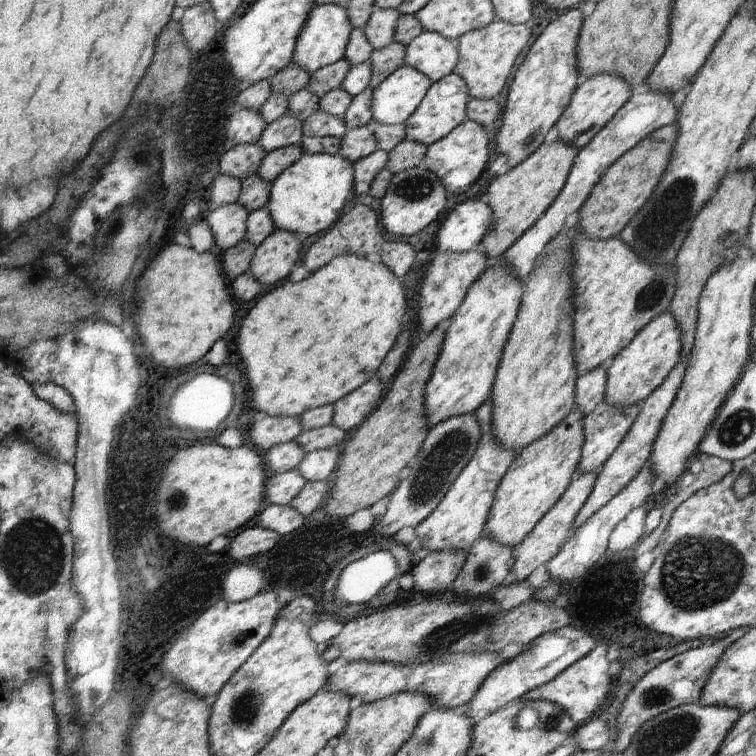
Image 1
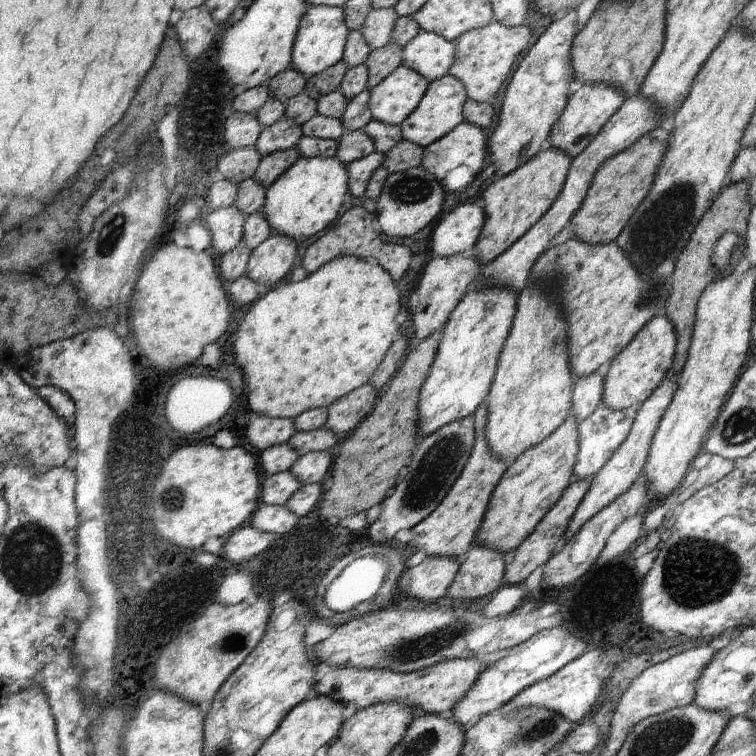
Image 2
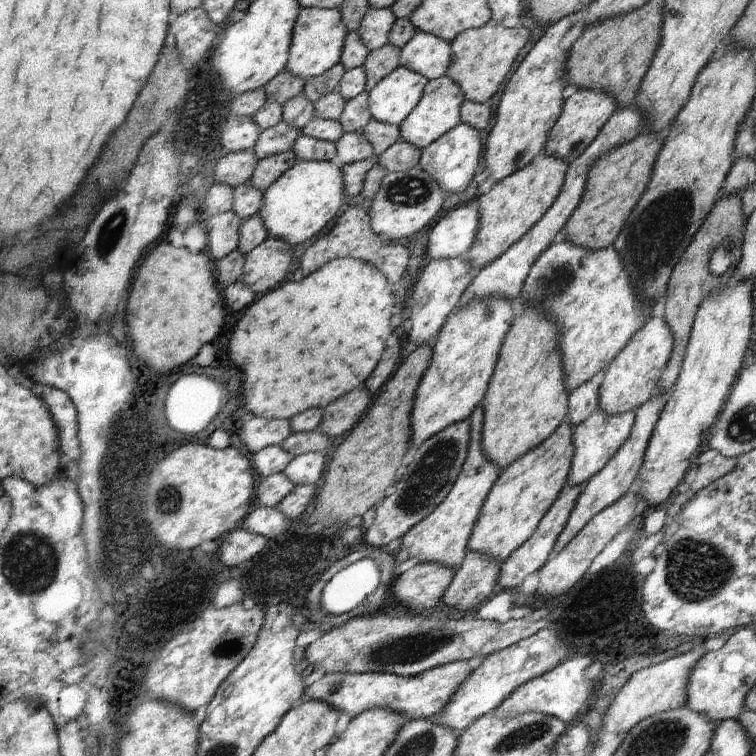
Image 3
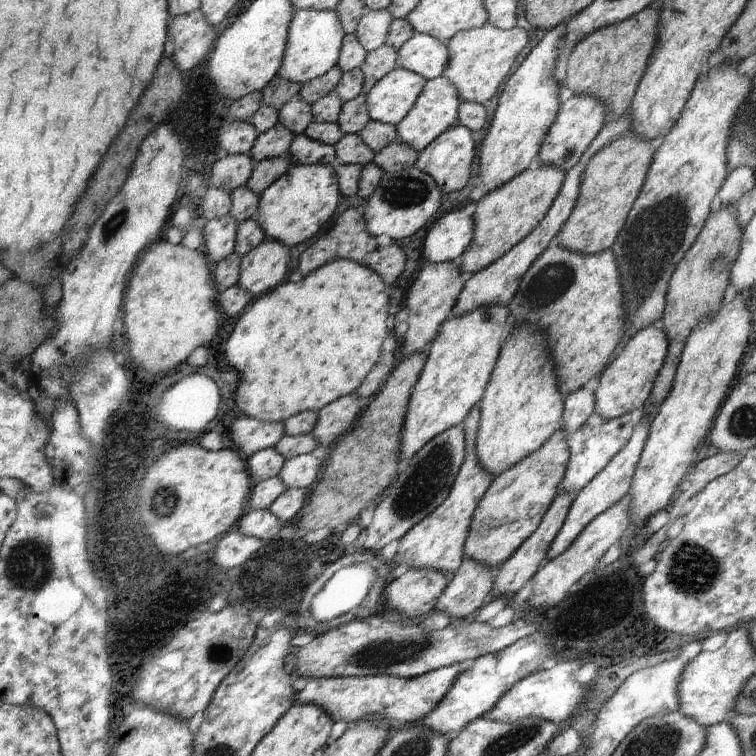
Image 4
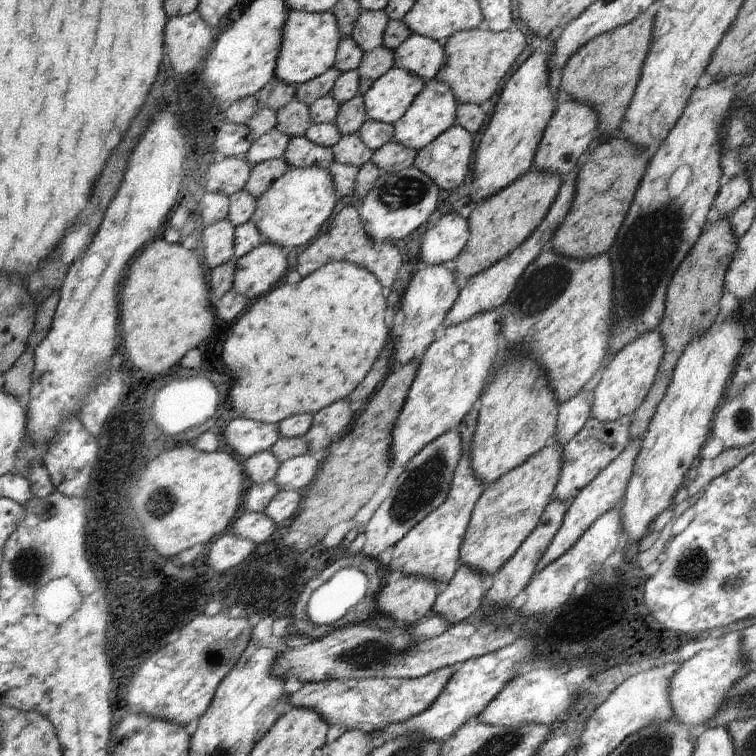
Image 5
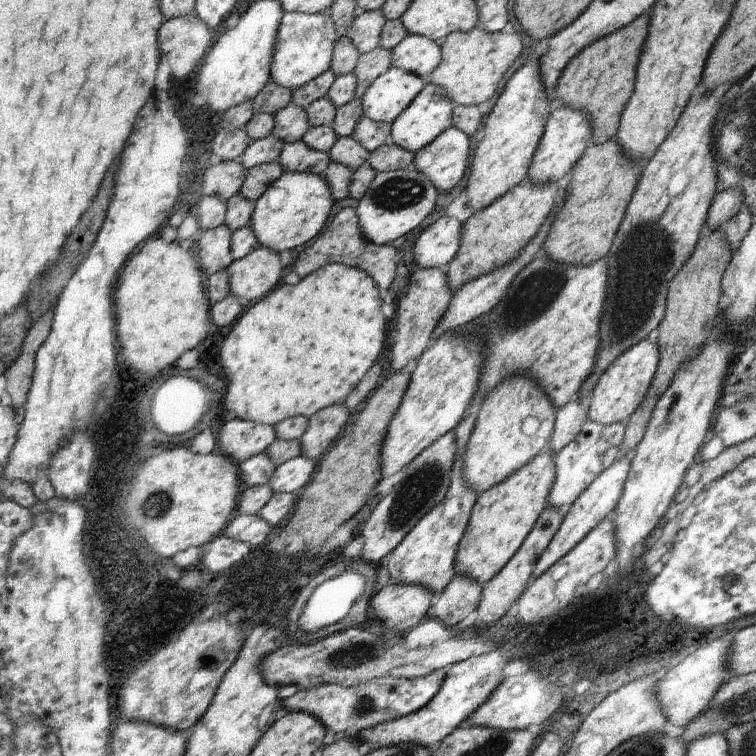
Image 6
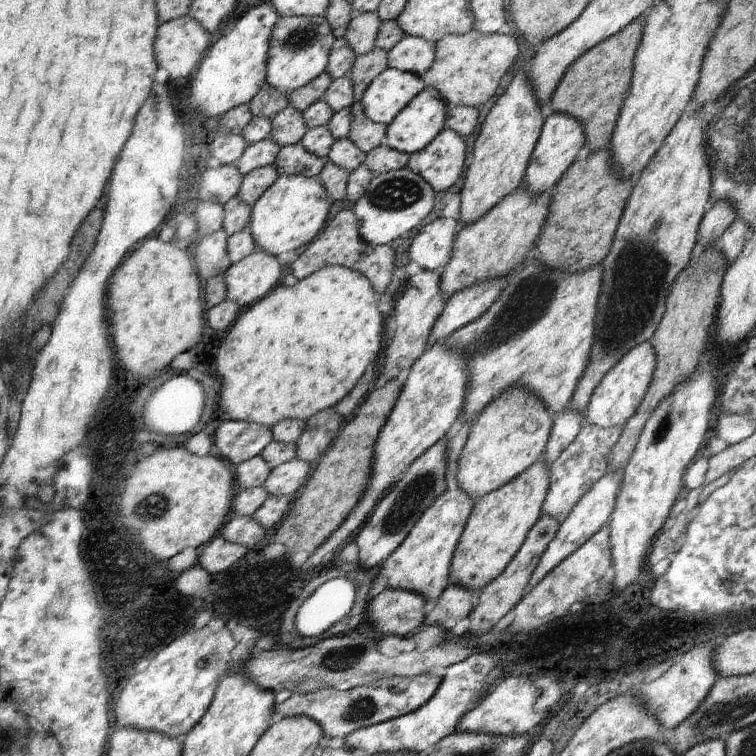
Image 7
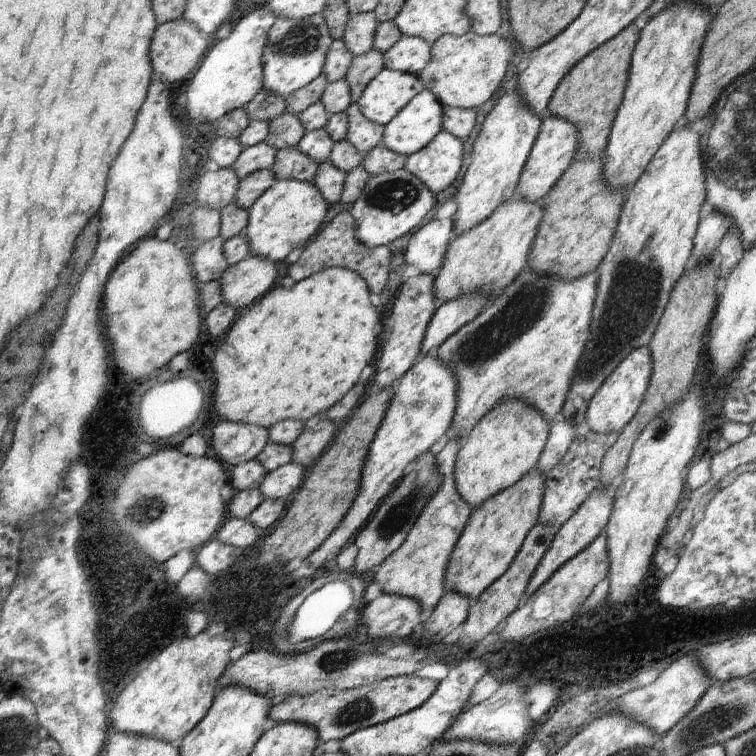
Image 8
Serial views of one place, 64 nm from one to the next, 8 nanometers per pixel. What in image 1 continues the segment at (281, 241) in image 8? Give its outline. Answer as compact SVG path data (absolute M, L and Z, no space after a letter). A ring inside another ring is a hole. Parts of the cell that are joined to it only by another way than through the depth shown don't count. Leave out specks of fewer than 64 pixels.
M304 153L292 166L271 182L265 209L276 229L302 238L328 230L340 217L346 201L355 196L353 163L342 155Z

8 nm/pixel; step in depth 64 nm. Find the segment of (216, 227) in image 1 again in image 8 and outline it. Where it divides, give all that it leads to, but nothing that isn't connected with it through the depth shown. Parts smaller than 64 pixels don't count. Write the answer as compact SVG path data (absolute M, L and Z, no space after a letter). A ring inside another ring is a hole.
M218 236L208 242L197 244L197 252L192 256L191 267L196 282L209 283L218 281L229 267L223 253L225 240Z

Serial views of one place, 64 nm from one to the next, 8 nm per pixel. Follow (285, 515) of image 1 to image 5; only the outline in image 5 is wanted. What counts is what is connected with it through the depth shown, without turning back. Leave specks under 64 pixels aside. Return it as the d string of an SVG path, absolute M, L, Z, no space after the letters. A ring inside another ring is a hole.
M242 511L238 518L234 519L229 532L240 538L251 540L256 544L266 542L278 525L262 513L248 513Z

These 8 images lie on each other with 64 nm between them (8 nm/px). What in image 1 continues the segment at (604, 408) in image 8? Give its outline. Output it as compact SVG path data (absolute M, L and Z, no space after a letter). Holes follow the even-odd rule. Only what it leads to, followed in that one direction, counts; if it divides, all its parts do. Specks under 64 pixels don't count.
M668 311L653 318L643 330L635 334L632 342L613 358L612 366L607 370L604 402L617 407L640 405L680 362L680 351L681 332L675 318Z

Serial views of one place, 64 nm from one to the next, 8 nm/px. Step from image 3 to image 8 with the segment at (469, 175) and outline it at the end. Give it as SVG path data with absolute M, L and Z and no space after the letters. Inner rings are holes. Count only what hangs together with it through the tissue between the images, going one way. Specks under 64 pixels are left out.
M440 131L424 148L407 156L405 168L417 176L433 194L446 190L464 162L463 140Z

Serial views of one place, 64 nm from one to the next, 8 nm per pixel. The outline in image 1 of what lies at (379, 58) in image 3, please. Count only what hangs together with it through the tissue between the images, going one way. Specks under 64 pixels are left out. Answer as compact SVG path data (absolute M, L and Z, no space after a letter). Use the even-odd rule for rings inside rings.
M392 41L388 46L381 49L373 49L368 62L371 64L371 79L369 87L376 87L388 78L398 67L405 64L406 49L403 44Z

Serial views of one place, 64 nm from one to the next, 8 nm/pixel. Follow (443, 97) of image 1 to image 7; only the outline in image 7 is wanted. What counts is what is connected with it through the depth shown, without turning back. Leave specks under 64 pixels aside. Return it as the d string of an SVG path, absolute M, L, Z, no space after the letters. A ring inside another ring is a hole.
M426 87L420 91L397 115L394 120L387 125L384 144L394 150L414 154L428 146L433 138L436 138L440 131L443 131L444 122L447 117L447 105L440 93L432 87Z

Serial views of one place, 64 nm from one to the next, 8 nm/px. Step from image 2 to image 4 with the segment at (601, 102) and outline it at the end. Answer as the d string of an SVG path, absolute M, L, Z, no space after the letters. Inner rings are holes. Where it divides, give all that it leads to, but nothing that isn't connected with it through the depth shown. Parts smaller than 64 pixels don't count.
M573 95L560 103L557 117L543 138L536 163L554 165L564 172L570 170L605 126L606 115L607 107L592 95Z

